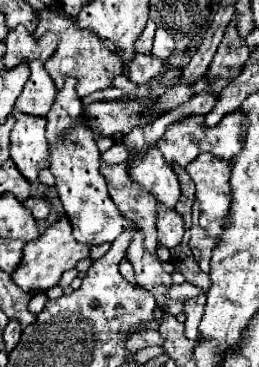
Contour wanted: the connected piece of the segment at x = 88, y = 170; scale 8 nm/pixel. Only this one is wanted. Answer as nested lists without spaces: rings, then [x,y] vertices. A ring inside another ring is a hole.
[[[76,80],[64,82],[64,88],[58,90],[46,120],[46,136],[50,144],[50,172],[56,176],[56,190],[72,224],[74,238],[82,244],[100,246],[104,242],[112,244],[112,240],[116,240],[118,234],[136,228],[108,196],[104,176],[98,170],[100,150],[90,130],[82,126],[82,100],[80,96],[76,96]],[[60,134],[64,134],[64,138]]]

